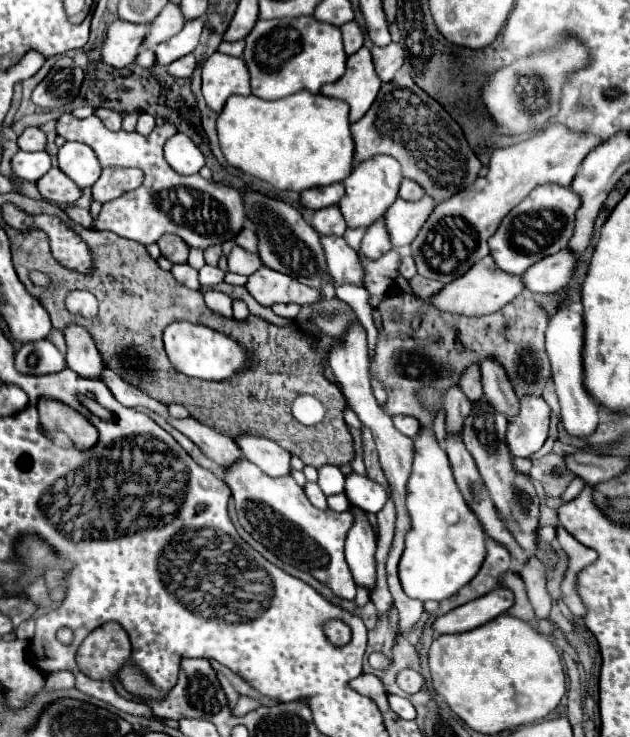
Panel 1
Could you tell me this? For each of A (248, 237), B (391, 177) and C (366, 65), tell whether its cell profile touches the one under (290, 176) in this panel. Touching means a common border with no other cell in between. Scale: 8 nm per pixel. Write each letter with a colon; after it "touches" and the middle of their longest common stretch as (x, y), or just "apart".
A: apart
B: touches (350, 173)
C: touches (341, 100)

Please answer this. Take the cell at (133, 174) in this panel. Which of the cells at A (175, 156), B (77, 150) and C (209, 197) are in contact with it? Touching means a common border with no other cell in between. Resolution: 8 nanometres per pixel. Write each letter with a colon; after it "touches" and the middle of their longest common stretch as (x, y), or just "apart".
A: apart
B: touches (97, 179)
C: touches (128, 190)

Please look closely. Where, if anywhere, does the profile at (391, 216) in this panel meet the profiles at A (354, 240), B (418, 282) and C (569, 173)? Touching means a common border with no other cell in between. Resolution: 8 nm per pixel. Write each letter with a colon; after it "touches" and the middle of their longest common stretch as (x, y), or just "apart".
A: apart
B: apart
C: touches (420, 227)

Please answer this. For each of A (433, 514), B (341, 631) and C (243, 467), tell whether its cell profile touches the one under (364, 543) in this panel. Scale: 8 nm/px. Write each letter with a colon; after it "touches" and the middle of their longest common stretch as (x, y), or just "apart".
A: apart
B: apart
C: touches (344, 552)

